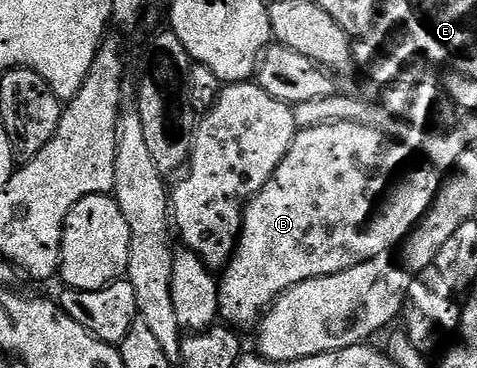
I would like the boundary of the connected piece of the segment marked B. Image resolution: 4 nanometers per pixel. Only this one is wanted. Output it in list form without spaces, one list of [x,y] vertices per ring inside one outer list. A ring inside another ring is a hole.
[[[336,120],[329,124],[317,124],[311,128],[303,128],[295,131],[294,140],[288,146],[284,158],[276,166],[276,170],[270,175],[270,180],[258,192],[245,201],[244,211],[240,221],[240,231],[236,236],[236,243],[231,251],[230,259],[226,261],[221,269],[220,279],[216,284],[216,303],[219,317],[227,320],[235,329],[244,324],[257,323],[262,313],[273,304],[276,297],[287,292],[292,286],[296,286],[305,280],[320,278],[328,274],[336,274],[348,270],[365,260],[376,258],[376,254],[389,252],[399,242],[406,239],[406,235],[414,229],[415,224],[425,216],[426,211],[434,202],[434,193],[440,187],[439,177],[434,177],[435,173],[429,167],[421,168],[413,160],[411,149],[405,143],[397,144],[394,140],[385,140],[374,128],[365,128],[365,123],[351,122],[349,120]]]

